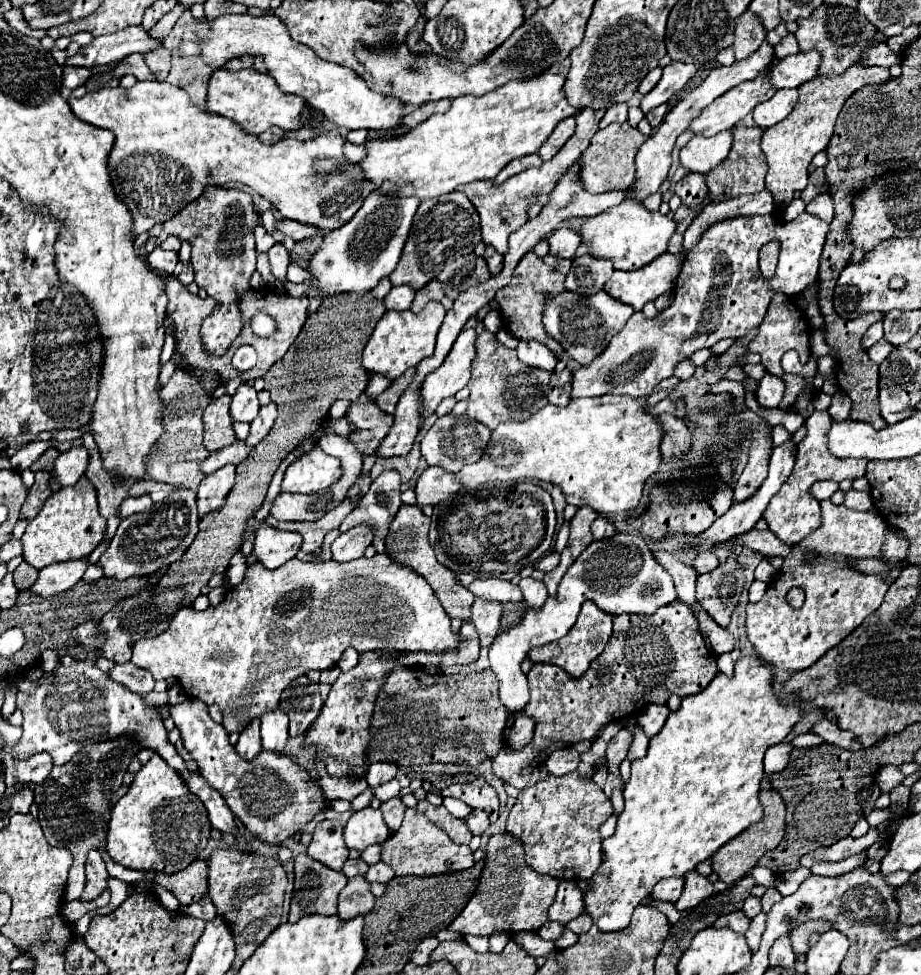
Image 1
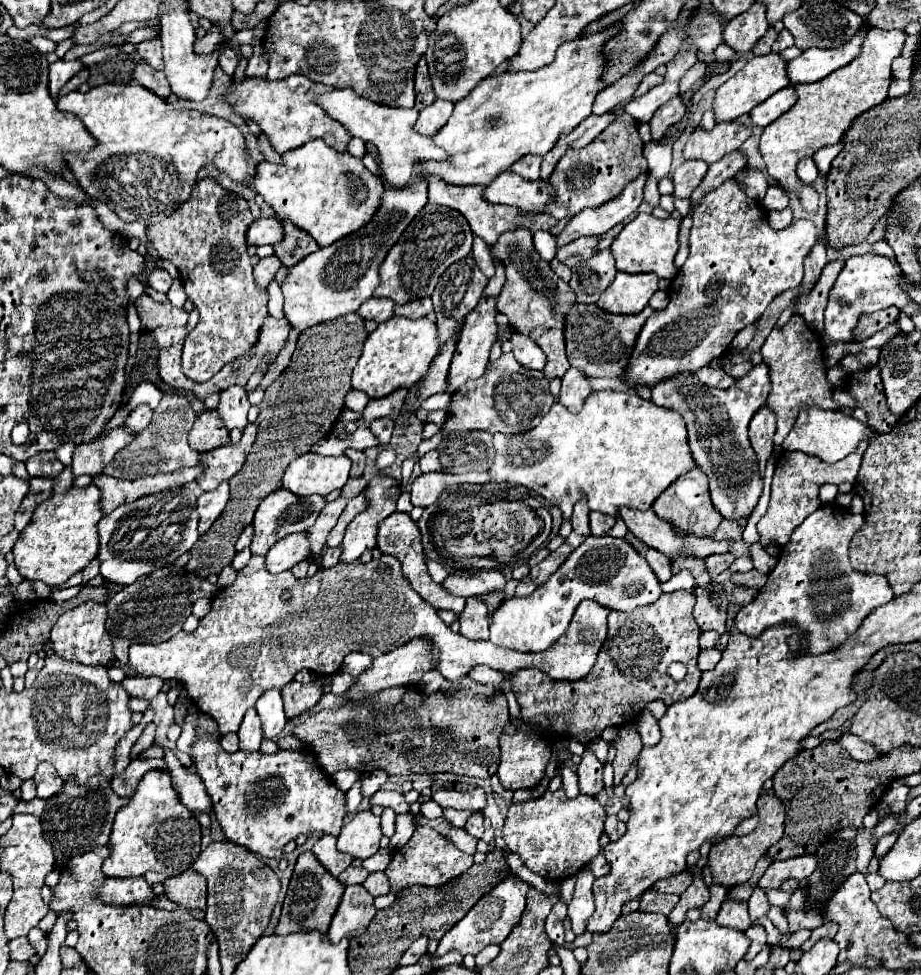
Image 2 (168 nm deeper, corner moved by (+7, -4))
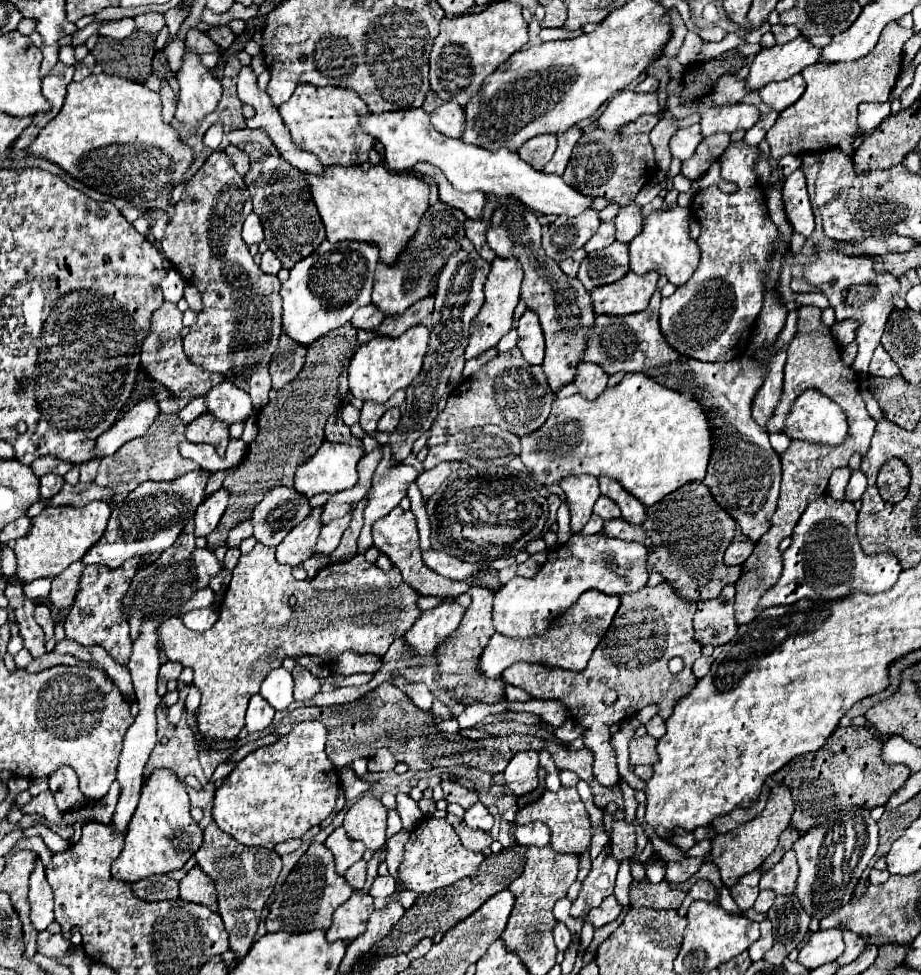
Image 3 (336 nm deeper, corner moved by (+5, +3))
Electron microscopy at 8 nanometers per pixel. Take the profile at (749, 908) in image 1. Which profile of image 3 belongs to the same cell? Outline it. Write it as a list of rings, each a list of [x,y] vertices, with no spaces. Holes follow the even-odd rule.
[[[762,890],[756,904],[754,904],[754,908],[758,912],[768,912],[772,908],[772,904],[774,904],[774,898],[776,898],[776,894],[772,890]]]

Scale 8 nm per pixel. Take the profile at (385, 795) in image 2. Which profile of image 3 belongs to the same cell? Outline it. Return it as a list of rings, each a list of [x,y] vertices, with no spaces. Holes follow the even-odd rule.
[[[398,794],[396,796],[396,810],[398,810],[400,818],[404,820],[404,830],[416,828],[416,824],[424,818],[418,804],[408,794]]]

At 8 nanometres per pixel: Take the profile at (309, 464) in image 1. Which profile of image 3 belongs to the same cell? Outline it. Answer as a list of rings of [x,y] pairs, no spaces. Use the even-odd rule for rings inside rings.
[[[324,442],[320,446],[320,450],[316,452],[316,456],[312,456],[304,466],[300,466],[296,470],[294,476],[294,488],[304,494],[306,498],[312,498],[316,494],[328,492],[328,494],[336,494],[340,490],[352,488],[358,482],[358,472],[356,472],[356,464],[364,454],[364,446],[360,442],[356,444],[334,444],[334,442]]]

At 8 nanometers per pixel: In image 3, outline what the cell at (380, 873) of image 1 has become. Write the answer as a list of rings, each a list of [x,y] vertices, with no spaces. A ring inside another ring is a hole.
[[[376,876],[370,894],[374,898],[388,898],[396,890],[396,882],[392,876]]]

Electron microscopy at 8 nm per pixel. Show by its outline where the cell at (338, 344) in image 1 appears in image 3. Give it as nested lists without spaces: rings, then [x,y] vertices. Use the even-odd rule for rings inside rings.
[[[348,322],[346,326],[334,330],[334,334],[328,334],[326,338],[320,338],[310,346],[306,364],[298,378],[290,384],[286,384],[282,390],[272,390],[270,400],[264,408],[258,410],[258,436],[248,446],[246,462],[226,478],[224,488],[234,488],[230,494],[230,504],[216,526],[216,530],[208,536],[208,548],[214,550],[220,544],[226,544],[228,532],[248,520],[252,516],[254,506],[264,498],[266,492],[270,492],[276,486],[288,486],[294,488],[294,472],[298,466],[306,462],[306,456],[312,456],[318,446],[324,442],[324,424],[328,416],[336,410],[340,404],[338,400],[338,376],[344,370],[344,364],[350,364],[350,356],[354,354],[358,340],[358,330]],[[236,488],[246,488],[246,492],[236,494]]]

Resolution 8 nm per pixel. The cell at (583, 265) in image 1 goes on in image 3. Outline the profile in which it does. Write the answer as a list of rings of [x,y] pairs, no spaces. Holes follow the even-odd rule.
[[[616,240],[614,244],[588,254],[578,270],[578,280],[586,290],[594,290],[596,286],[620,280],[628,272],[628,244]]]

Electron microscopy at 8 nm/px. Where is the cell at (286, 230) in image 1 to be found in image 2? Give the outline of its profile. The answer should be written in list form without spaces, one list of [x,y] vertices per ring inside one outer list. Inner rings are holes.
[[[258,219],[248,229],[248,245],[278,245],[284,239],[284,227],[280,221]]]

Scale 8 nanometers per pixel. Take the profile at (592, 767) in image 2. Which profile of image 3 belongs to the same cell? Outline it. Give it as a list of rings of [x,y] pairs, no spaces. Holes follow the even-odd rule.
[[[662,582],[656,588],[644,586],[632,594],[622,596],[622,604],[608,628],[608,634],[596,646],[588,666],[582,672],[568,672],[562,668],[552,668],[544,664],[514,662],[502,678],[510,686],[518,686],[538,700],[560,700],[570,718],[586,728],[584,746],[594,752],[594,776],[604,786],[614,786],[620,780],[616,752],[610,744],[610,726],[632,718],[644,706],[656,704],[658,716],[668,720],[676,702],[692,692],[696,678],[692,676],[692,664],[700,658],[702,646],[692,640],[692,616],[696,606],[682,602],[676,590]],[[680,656],[684,660],[684,670],[670,674],[668,660]],[[614,688],[618,692],[618,702],[606,706],[602,702],[604,692]]]

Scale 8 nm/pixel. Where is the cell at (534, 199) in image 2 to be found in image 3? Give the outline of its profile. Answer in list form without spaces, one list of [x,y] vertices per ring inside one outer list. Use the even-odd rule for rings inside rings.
[[[422,108],[370,114],[362,118],[362,128],[384,144],[384,166],[392,172],[408,172],[416,162],[428,162],[440,168],[450,184],[462,192],[482,190],[484,194],[514,196],[520,198],[532,212],[544,216],[578,216],[592,208],[592,198],[568,186],[562,176],[534,170],[514,150],[500,148],[496,152],[490,152],[474,144],[460,142],[456,138],[446,138],[444,134],[434,130],[434,126],[430,124],[430,116]]]

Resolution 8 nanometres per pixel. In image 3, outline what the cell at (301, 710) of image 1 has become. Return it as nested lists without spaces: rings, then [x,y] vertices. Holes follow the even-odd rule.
[[[300,664],[294,666],[294,680],[296,680],[296,686],[294,686],[294,698],[296,700],[308,700],[314,694],[318,694],[318,690],[320,690],[320,680],[316,676],[312,676]]]

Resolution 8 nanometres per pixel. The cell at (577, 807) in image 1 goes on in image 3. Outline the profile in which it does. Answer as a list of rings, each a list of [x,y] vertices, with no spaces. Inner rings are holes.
[[[560,788],[558,792],[548,792],[546,790],[544,796],[538,802],[518,810],[514,822],[516,824],[528,824],[532,820],[540,820],[552,830],[552,848],[556,852],[582,854],[590,846],[592,824],[590,824],[590,816],[588,816],[588,812],[586,812],[576,788]]]

